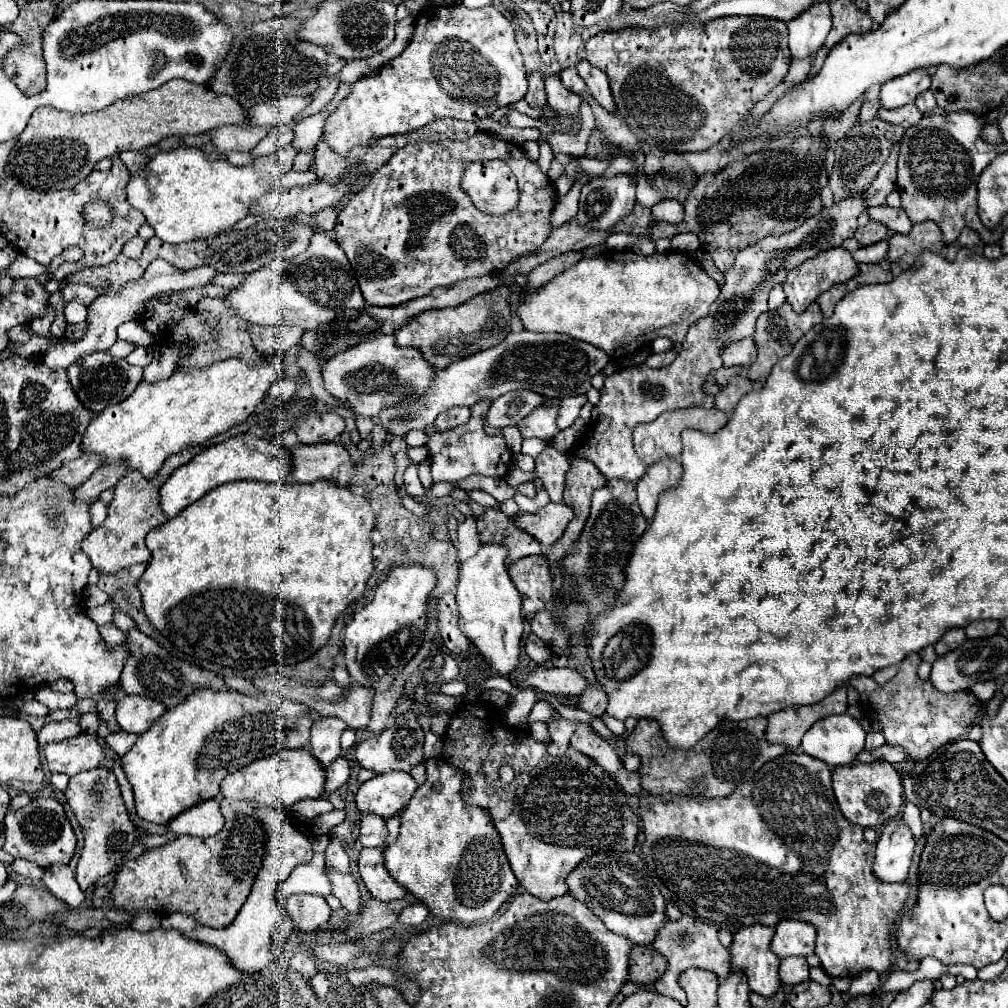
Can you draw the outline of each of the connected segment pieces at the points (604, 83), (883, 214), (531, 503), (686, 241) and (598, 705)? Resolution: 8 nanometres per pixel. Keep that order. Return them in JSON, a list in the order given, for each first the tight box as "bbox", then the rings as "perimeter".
[{"bbox":[575,59,615,111],"perimeter":[[[585,59],[579,61],[575,65],[577,73],[581,79],[585,79],[587,87],[589,87],[589,93],[593,95],[593,99],[605,107],[607,111],[615,111],[615,103],[613,103],[613,97],[611,97],[611,91],[609,91],[609,81],[607,81],[607,75],[599,69],[595,69],[591,63],[587,63]]]},{"bbox":[869,205,911,233],"perimeter":[[[889,205],[871,207],[869,209],[869,217],[873,221],[883,223],[893,233],[907,233],[907,231],[911,231],[911,221],[909,221],[907,213],[903,211],[903,207],[889,207]]]},{"bbox":[515,489,549,513],"perimeter":[[[541,489],[541,491],[537,491],[535,497],[515,495],[515,501],[517,501],[517,505],[519,505],[519,509],[521,509],[523,513],[535,513],[535,511],[539,511],[539,509],[549,501],[549,497],[547,497],[547,491]]]},{"bbox":[671,233,699,253],"perimeter":[[[679,233],[671,239],[673,249],[683,251],[683,253],[695,253],[699,249],[699,239],[695,233]]]},{"bbox":[579,683,609,717],"perimeter":[[[595,683],[595,685],[589,685],[589,687],[581,693],[579,703],[581,703],[581,709],[583,709],[583,711],[601,717],[601,715],[603,715],[603,705],[607,703],[607,699],[609,699],[609,697],[607,697],[603,685],[601,685],[601,683]]]}]

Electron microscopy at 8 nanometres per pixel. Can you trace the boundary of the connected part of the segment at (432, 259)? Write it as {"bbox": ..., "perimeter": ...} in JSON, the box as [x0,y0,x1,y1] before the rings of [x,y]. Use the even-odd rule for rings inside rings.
{"bbox":[335,131,555,307],"perimeter":[[[477,131],[471,139],[467,141],[453,141],[453,139],[439,139],[439,141],[417,141],[417,143],[409,143],[401,149],[397,149],[393,153],[393,157],[379,169],[375,171],[375,175],[371,177],[369,185],[359,191],[357,195],[351,195],[347,205],[341,209],[339,217],[337,217],[337,223],[335,223],[335,239],[339,243],[339,247],[345,251],[353,271],[355,271],[355,277],[357,277],[357,283],[361,287],[361,293],[363,293],[363,299],[367,305],[379,305],[379,307],[395,307],[395,305],[401,305],[405,301],[411,301],[411,299],[417,299],[417,297],[425,297],[431,289],[435,287],[451,287],[455,285],[457,281],[467,281],[467,279],[475,279],[475,277],[483,277],[483,275],[491,275],[491,273],[497,273],[501,271],[507,263],[511,263],[515,257],[519,255],[527,255],[527,253],[533,253],[549,235],[551,231],[551,223],[549,223],[549,217],[551,217],[551,211],[555,207],[555,189],[553,189],[553,183],[551,179],[539,169],[539,165],[535,161],[529,161],[525,157],[525,153],[521,151],[519,145],[515,143],[509,143],[509,141],[503,141],[491,133],[485,133],[485,131]],[[491,159],[503,159],[513,175],[517,177],[517,183],[519,183],[519,193],[521,193],[521,199],[517,203],[515,209],[511,209],[509,213],[505,215],[489,215],[489,213],[483,213],[481,209],[477,209],[471,201],[471,197],[461,189],[461,177],[467,169],[469,163],[475,163],[475,161],[491,161]]]}

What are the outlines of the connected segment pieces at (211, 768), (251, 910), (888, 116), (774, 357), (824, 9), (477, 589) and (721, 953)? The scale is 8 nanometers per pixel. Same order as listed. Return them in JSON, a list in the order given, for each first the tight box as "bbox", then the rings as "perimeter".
[{"bbox":[121,691,311,825],"perimeter":[[[195,691],[195,695],[189,695],[183,703],[179,703],[179,707],[173,707],[169,709],[167,713],[161,715],[161,719],[157,719],[151,729],[147,733],[143,733],[137,743],[133,745],[133,749],[121,757],[121,767],[125,771],[125,777],[127,781],[131,783],[133,787],[133,793],[135,793],[135,807],[137,807],[137,815],[145,821],[151,821],[151,823],[159,823],[159,825],[165,825],[169,823],[175,815],[179,815],[181,811],[201,803],[201,801],[207,801],[211,797],[215,797],[219,793],[219,783],[223,781],[225,775],[229,773],[235,773],[239,771],[241,767],[249,765],[251,761],[257,761],[259,757],[269,757],[273,753],[277,753],[279,749],[299,749],[299,747],[305,747],[309,743],[309,729],[311,729],[311,717],[307,715],[307,707],[303,703],[295,703],[283,695],[277,695],[277,693],[263,693],[259,697],[249,697],[249,695],[243,695],[239,691]]]},{"bbox":[161,807,313,971],"perimeter":[[[261,807],[259,817],[263,819],[263,825],[271,833],[269,851],[267,851],[267,859],[263,861],[263,867],[255,879],[255,887],[251,889],[251,895],[247,897],[247,901],[241,907],[235,921],[223,929],[211,929],[211,927],[199,925],[191,915],[181,913],[181,911],[165,915],[161,921],[163,929],[179,929],[191,939],[199,939],[203,943],[219,947],[221,951],[227,953],[227,957],[235,963],[235,967],[239,967],[243,971],[259,971],[275,959],[271,933],[283,919],[283,909],[277,901],[277,889],[291,875],[291,871],[297,865],[309,863],[313,859],[313,839],[309,837],[309,831],[301,825],[301,821],[291,819],[287,813],[271,809],[271,807],[267,807],[267,809]]]},{"bbox":[879,103,923,125],"perimeter":[[[911,103],[911,105],[903,105],[903,107],[895,109],[895,111],[879,111],[879,117],[885,119],[885,121],[889,121],[889,123],[913,125],[913,123],[917,123],[923,117],[923,113]]]},{"bbox":[747,301,823,381],"perimeter":[[[785,301],[781,307],[777,307],[777,309],[769,309],[769,311],[761,313],[759,319],[757,319],[757,325],[755,325],[755,335],[753,335],[753,341],[755,341],[755,345],[757,345],[759,355],[757,355],[755,363],[749,367],[747,377],[749,377],[751,381],[765,381],[767,375],[771,373],[771,367],[773,367],[779,359],[783,359],[783,357],[793,349],[793,345],[795,345],[811,327],[819,325],[821,321],[823,321],[823,313],[821,313],[819,303],[811,303],[811,305],[809,305],[803,313],[799,313],[799,315],[791,309],[791,305],[789,305],[787,301]]]},{"bbox":[787,1,831,57],"perimeter":[[[827,1],[813,3],[807,11],[787,21],[787,29],[791,57],[815,55],[817,49],[825,43],[825,37],[831,29],[829,3]]]},{"bbox":[457,543,523,675],"perimeter":[[[487,543],[461,563],[457,603],[461,615],[463,633],[469,635],[471,643],[477,647],[481,657],[501,675],[509,675],[519,661],[519,641],[523,635],[521,617],[521,593],[507,571],[507,547],[503,543]]]},{"bbox":[653,915,731,1005],"perimeter":[[[683,915],[679,921],[667,921],[663,931],[659,933],[659,939],[655,939],[653,947],[663,953],[669,961],[667,965],[667,973],[655,983],[655,989],[661,993],[661,995],[667,995],[667,997],[673,997],[677,999],[681,1005],[687,1003],[687,995],[685,991],[679,987],[679,975],[683,971],[687,971],[689,967],[697,967],[697,969],[705,969],[705,971],[711,971],[715,973],[719,979],[727,977],[729,975],[729,969],[731,969],[731,955],[729,951],[719,943],[717,939],[717,927],[713,923],[707,923],[707,921],[701,921],[701,919],[695,919],[695,917],[689,917],[689,915]]]}]

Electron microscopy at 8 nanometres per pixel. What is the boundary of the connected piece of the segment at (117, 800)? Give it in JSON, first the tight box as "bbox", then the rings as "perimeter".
{"bbox":[65,769,137,889],"perimeter":[[[91,769],[71,777],[69,787],[65,791],[65,799],[85,833],[85,845],[77,863],[75,879],[81,889],[87,889],[99,877],[111,873],[113,865],[119,863],[121,857],[135,845],[137,829],[127,815],[117,779],[109,769]]]}

